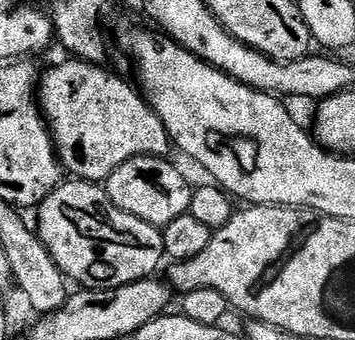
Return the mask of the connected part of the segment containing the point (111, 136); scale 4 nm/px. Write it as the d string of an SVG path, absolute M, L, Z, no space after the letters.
M78 60L66 61L52 70L42 71L37 83L37 101L51 137L55 139L55 153L68 175L84 182L103 184L111 173L125 164L125 160L137 156L162 158L170 155L173 143L165 124L161 124L155 109L134 85L131 87L125 79L103 70L107 68L102 65Z

